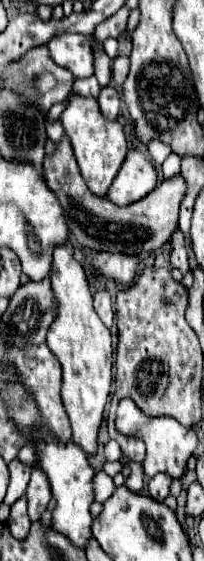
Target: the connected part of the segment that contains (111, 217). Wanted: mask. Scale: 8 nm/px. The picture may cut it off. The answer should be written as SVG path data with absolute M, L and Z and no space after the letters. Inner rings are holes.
M62 135L62 139L56 143L54 155L44 157L44 179L64 209L72 237L90 251L140 255L144 251L154 251L162 247L164 243L170 241L172 233L178 227L180 203L186 195L184 177L174 175L156 185L154 191L148 193L144 199L140 199L138 203L130 203L126 207L118 207L108 199L96 197L94 193L90 193L80 175L80 169L72 153L72 145L66 135Z

